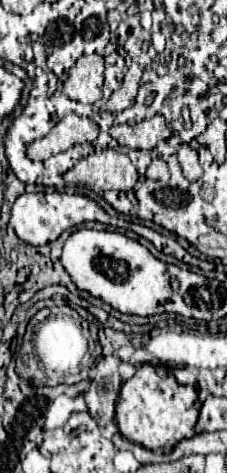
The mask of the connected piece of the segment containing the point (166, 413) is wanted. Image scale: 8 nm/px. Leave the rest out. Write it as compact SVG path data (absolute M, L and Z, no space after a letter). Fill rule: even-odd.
M142 365L138 367L136 375L128 379L120 389L116 401L116 423L120 435L128 441L142 445L150 451L170 451L182 439L194 437L194 425L198 421L200 407L202 403L198 401L196 387L178 385L170 373L160 375L154 365Z

